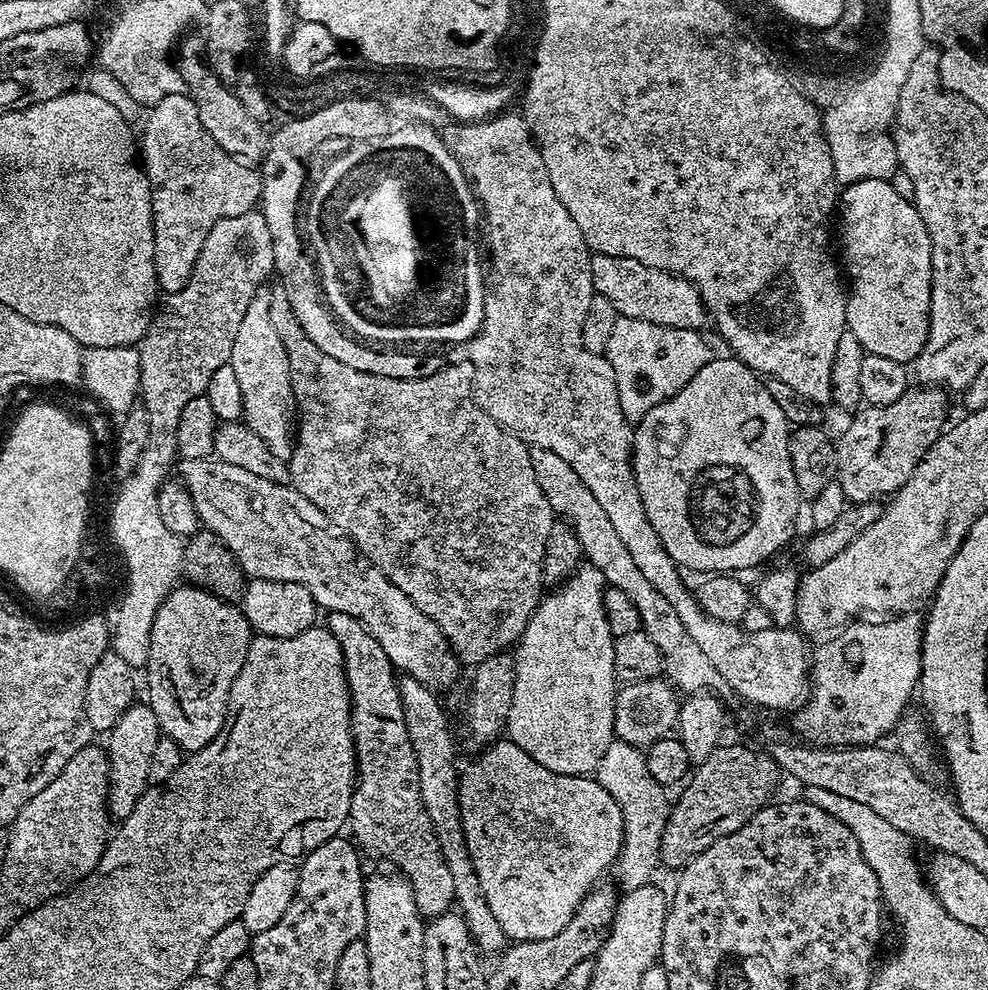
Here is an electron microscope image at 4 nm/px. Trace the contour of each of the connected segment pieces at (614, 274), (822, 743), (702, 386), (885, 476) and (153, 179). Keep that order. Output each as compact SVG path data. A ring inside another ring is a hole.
M596 254L592 257L592 290L602 298L610 298L614 310L620 316L634 318L651 324L661 324L667 328L690 328L693 330L703 329L704 323L709 323L710 313L704 307L704 299L700 291L691 284L685 276L675 276L666 270L654 270L654 266L642 266L634 258L625 256L611 256L610 254Z
M916 614L884 618L881 624L856 624L833 635L829 644L815 649L810 660L808 701L795 709L796 728L803 739L822 748L854 748L872 746L884 735L895 733L896 725L909 711L908 703L917 695L924 646L924 620Z
M713 358L709 364L702 366L702 370L698 370L698 374L694 374L694 378L690 378L690 382L682 386L682 390L678 390L678 394L654 406L639 420L632 437L632 469L638 482L638 490L642 494L642 504L646 506L646 518L650 526L654 526L662 546L681 569L688 571L689 568L692 572L704 572L703 574L740 574L743 573L743 568L756 568L763 560L770 559L779 548L787 546L788 539L796 528L796 519L800 516L802 503L798 482L794 478L790 462L788 419L784 417L783 410L778 406L776 399L768 393L765 381L757 373L738 359L727 359Z
M912 386L898 398L898 402L890 402L890 406L869 407L860 410L848 424L848 429L841 434L836 444L836 479L840 481L842 490L846 490L849 505L870 504L891 497L914 474L914 466L922 462L926 450L934 446L940 433L945 431L944 419L948 416L949 393L935 386Z
M170 94L170 98L162 98L162 102L151 105L143 117L144 133L138 136L138 156L142 161L142 167L146 178L150 182L152 191L152 217L154 218L154 270L156 271L156 283L165 293L171 294L182 290L186 282L190 282L190 274L194 270L194 262L198 262L198 254L202 254L202 242L206 242L206 234L214 226L214 222L222 222L222 218L235 218L237 214L246 214L253 211L260 202L260 173L253 165L244 164L241 160L234 159L210 134L206 134L206 126L202 126L202 118L198 118L198 106L188 97L187 94Z

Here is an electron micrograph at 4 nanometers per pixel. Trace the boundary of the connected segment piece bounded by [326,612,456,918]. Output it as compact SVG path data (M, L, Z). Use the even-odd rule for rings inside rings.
M328 612L326 627L338 638L338 646L342 646L344 655L344 673L348 690L352 693L352 741L356 747L356 788L352 792L348 824L352 833L351 839L365 853L385 860L399 875L403 876L412 887L414 902L420 915L425 918L440 916L453 907L454 878L446 866L446 858L438 846L438 838L434 834L434 826L430 822L430 814L426 814L426 806L422 806L422 790L418 786L418 758L414 754L414 746L410 742L410 734L406 730L400 685L397 669L393 668L390 658L386 658L386 650L378 646L378 642L350 614Z

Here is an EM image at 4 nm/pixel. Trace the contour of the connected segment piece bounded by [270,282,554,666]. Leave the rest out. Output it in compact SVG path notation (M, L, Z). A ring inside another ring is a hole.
M278 282L273 283L271 289L270 323L274 325L274 330L278 330L278 338L282 338L282 346L286 346L286 358L290 358L290 382L298 413L292 456L287 460L291 487L310 498L310 502L314 502L314 506L322 510L325 521L351 540L355 551L359 555L361 552L371 567L377 568L387 580L398 586L398 590L402 590L402 594L406 594L406 598L410 598L410 602L414 602L414 606L418 606L418 610L422 610L426 618L436 623L438 630L442 630L465 665L481 664L486 658L511 649L526 630L542 599L540 588L545 587L543 556L546 554L546 538L550 538L554 523L550 502L546 502L546 494L542 494L542 486L538 486L538 478L534 478L529 445L494 422L494 418L490 418L490 414L486 414L486 410L478 406L472 395L474 366L467 358L460 358L457 364L445 363L444 368L438 370L438 374L430 374L430 378L386 378L354 370L335 358L330 358L330 354L325 354L323 350L318 350L318 346L314 346L310 338L306 338L306 330L298 326L298 318L294 318L294 310L290 310L286 290Z

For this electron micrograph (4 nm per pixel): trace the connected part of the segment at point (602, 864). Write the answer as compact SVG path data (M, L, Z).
M501 738L495 744L483 749L473 760L476 761L465 772L463 769L460 776L460 813L464 823L466 846L472 855L474 870L478 874L478 886L482 886L486 906L490 906L498 926L502 926L504 935L509 941L519 942L521 940L549 940L554 938L554 934L561 932L570 922L570 918L574 918L578 906L588 897L588 893L605 879L604 871L608 867L609 871L619 861L620 849L624 846L622 810L618 806L618 802L614 802L614 798L610 798L608 791L591 775L554 774L550 770L546 770L546 766L534 762L534 758L530 758L530 754L526 754L526 750L522 750L516 743L507 738Z

